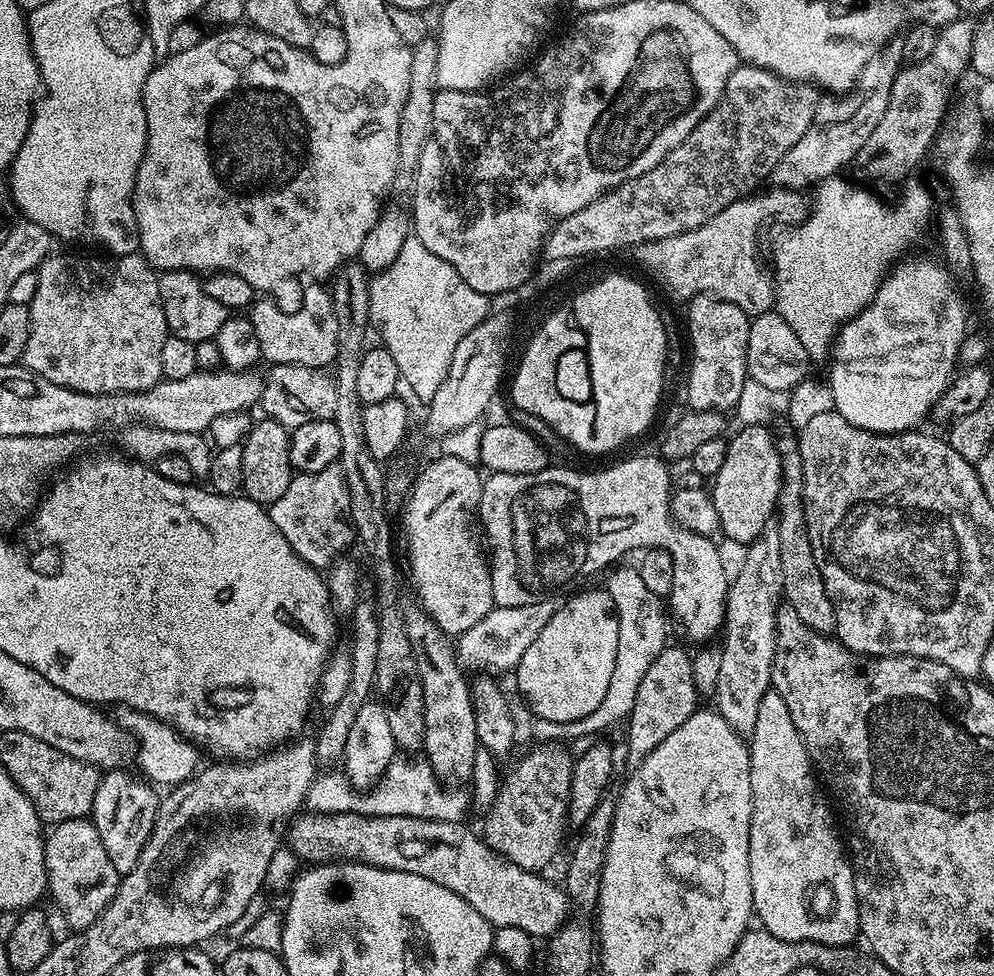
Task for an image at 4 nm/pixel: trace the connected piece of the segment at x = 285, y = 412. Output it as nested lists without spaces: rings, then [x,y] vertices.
[[[273,364],[264,376],[264,389],[260,395],[263,415],[276,420],[288,429],[306,426],[306,422],[331,420],[338,411],[336,381],[323,368],[302,365]]]

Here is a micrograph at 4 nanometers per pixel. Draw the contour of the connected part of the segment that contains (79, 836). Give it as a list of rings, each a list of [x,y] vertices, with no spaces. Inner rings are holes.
[[[91,819],[67,820],[49,832],[52,833],[49,836],[47,833],[42,844],[42,858],[48,871],[50,900],[52,896],[53,902],[60,907],[69,929],[89,928],[114,898],[122,874],[114,870],[114,862],[110,862],[110,854],[106,854],[106,846],[102,846],[102,838]]]

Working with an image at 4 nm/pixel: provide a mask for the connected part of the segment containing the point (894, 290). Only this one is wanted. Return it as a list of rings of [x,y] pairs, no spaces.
[[[916,256],[913,260],[904,258],[899,261],[885,276],[884,281],[880,284],[879,290],[874,294],[874,298],[867,304],[858,315],[852,320],[848,320],[840,327],[836,334],[836,339],[830,353],[832,365],[828,368],[828,378],[826,385],[832,391],[833,397],[838,398],[834,404],[834,411],[842,414],[846,422],[858,426],[862,430],[871,432],[911,432],[919,429],[920,424],[925,419],[929,419],[930,413],[935,408],[938,398],[946,391],[948,385],[954,379],[954,373],[958,368],[960,358],[960,347],[964,341],[968,328],[968,308],[964,305],[964,296],[960,293],[960,288],[955,284],[953,273],[939,259],[931,260],[928,256]]]

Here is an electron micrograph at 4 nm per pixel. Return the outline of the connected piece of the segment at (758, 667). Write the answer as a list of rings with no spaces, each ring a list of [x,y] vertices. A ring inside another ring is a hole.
[[[765,528],[758,539],[747,545],[744,565],[740,573],[731,577],[728,585],[728,600],[724,603],[724,626],[722,632],[722,666],[718,675],[717,688],[714,695],[715,711],[726,718],[728,725],[738,735],[751,737],[754,725],[758,722],[758,706],[762,706],[762,698],[769,692],[772,683],[772,663],[776,649],[776,609],[782,596],[782,554],[778,546],[776,528]]]

